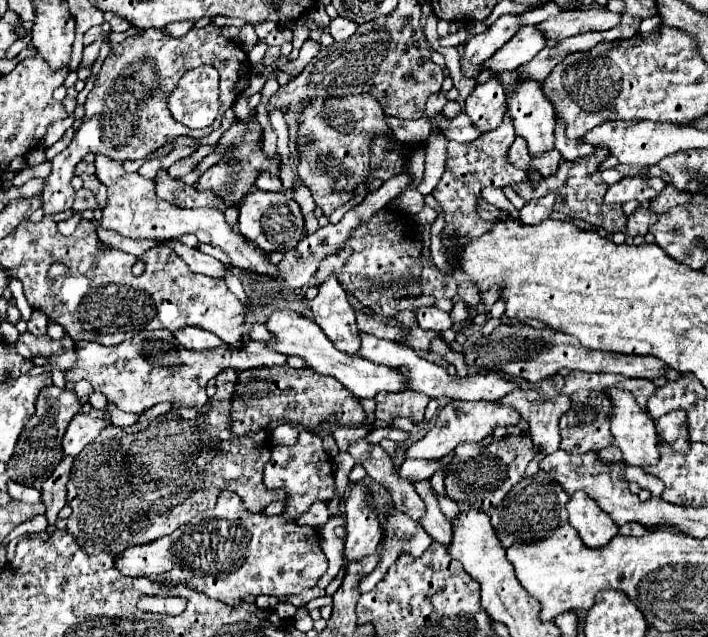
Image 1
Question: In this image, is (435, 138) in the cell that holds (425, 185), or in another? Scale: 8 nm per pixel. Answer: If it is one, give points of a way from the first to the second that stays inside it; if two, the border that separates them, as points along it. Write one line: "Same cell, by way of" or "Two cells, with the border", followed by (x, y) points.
Same cell, by way of (438, 162)

